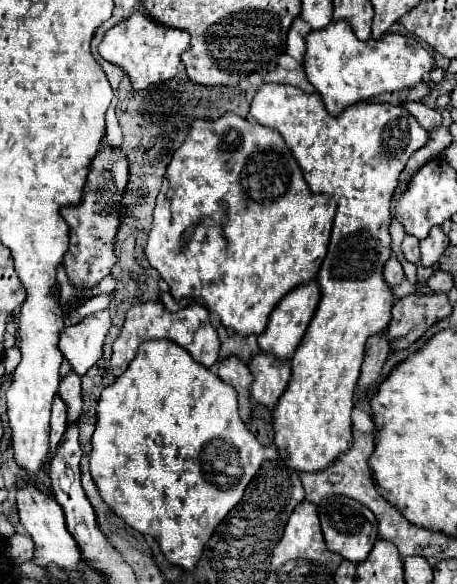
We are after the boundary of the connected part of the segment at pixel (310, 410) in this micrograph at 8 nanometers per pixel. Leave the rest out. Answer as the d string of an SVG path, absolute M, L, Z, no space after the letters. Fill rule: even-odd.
M263 84L251 102L251 116L259 124L281 132L283 140L299 162L303 178L313 194L331 194L337 200L329 252L317 276L317 284L321 286L321 300L299 348L291 358L291 382L273 410L275 444L281 452L281 458L285 458L287 450L289 464L293 468L315 472L333 464L351 446L353 394L365 354L365 342L369 336L381 334L387 328L395 300L389 284L381 280L381 268L391 256L391 196L409 156L429 142L429 132L421 128L403 106L391 104L359 102L333 118L325 110L319 94L305 94L295 86L283 84Z

